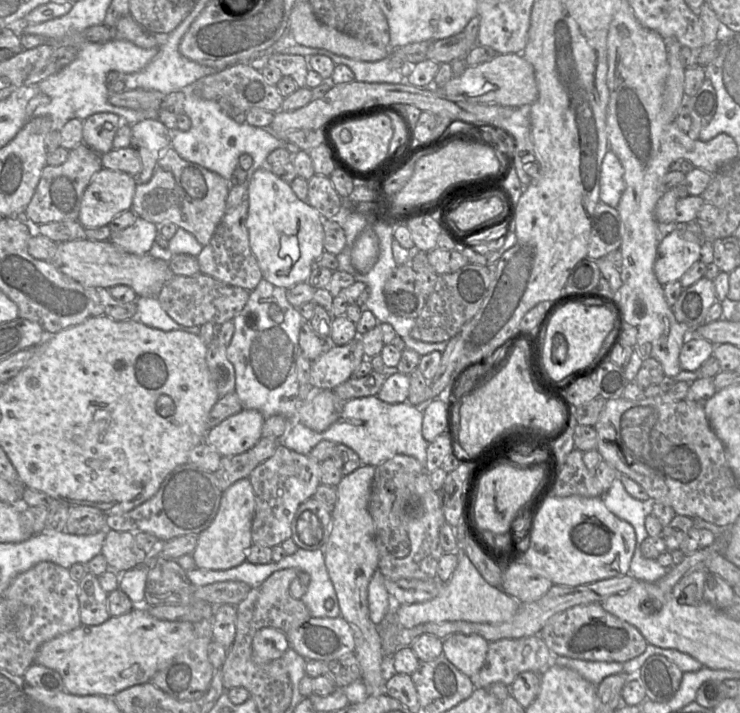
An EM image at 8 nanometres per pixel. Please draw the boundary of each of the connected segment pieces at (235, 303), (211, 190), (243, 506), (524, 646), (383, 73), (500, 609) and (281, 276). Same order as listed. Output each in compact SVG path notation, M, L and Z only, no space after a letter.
M200 272L194 276L172 276L156 298L162 309L178 324L201 327L206 323L220 326L233 320L243 310L249 296L250 291L244 288L226 284Z
M172 146L164 151L147 183L138 183L132 210L138 216L156 225L172 222L191 233L206 246L227 211L230 182L203 166L183 159Z
M248 478L236 481L223 491L220 507L216 517L208 528L198 534L197 545L192 555L196 568L210 570L227 570L240 565L246 561L248 551L253 545L251 538L251 527L255 512L255 497L251 482Z
M539 635L519 639L500 639L489 642L484 665L478 673L471 677L475 689L485 688L493 683L503 683L510 687L518 674L532 671L543 672L552 663L555 656L551 653L546 643Z
M328 52L326 56L332 59L336 65L348 66L354 73L355 80L359 82L399 84L406 81L399 69L390 66L389 56L374 62L359 61L332 52Z
M463 551L446 553L457 554L458 564L452 576L442 585L442 589L436 597L422 603L394 605L397 619L402 627L412 628L429 622L451 621L500 624L510 620L515 615L520 603L505 593L503 589L491 586Z
M268 166L259 168L251 175L248 201L246 226L250 248L263 278L285 289L307 282L315 262L325 251L323 217L319 211L301 201L290 184L273 174Z

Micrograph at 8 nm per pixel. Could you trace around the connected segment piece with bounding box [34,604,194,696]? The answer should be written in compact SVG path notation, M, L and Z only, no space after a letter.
M140 604L125 614L110 616L102 624L81 624L44 642L34 662L57 671L62 677L64 691L70 694L114 696L124 689L150 681L193 638L193 622L160 620L152 616L144 604Z

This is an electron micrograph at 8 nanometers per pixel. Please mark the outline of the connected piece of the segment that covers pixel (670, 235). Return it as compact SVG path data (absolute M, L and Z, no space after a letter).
M674 225L657 247L654 273L661 285L679 281L680 278L700 261L700 241L684 237L683 227Z

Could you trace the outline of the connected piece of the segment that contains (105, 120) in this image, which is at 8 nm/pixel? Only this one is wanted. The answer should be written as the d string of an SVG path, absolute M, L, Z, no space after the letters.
M95 113L84 120L83 143L99 154L113 150L113 140L118 129L127 124L117 114Z

